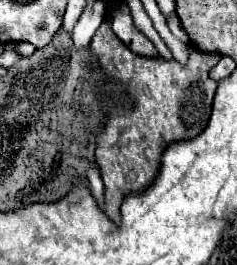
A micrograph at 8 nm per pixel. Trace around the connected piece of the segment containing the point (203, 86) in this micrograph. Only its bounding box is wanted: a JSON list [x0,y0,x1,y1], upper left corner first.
[89,18,219,226]

